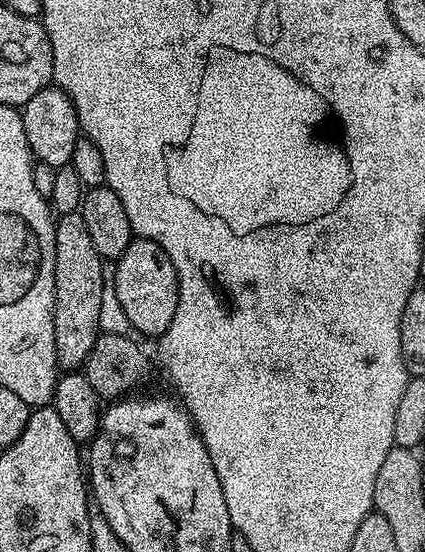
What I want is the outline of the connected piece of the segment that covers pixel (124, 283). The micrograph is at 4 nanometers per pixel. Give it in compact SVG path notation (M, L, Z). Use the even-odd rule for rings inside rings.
M133 238L130 245L126 245L126 253L115 260L116 272L110 275L110 291L116 294L116 303L124 314L124 319L140 335L153 335L159 337L166 333L170 321L174 319L174 309L178 309L178 277L174 269L174 261L166 257L166 253L154 241Z

